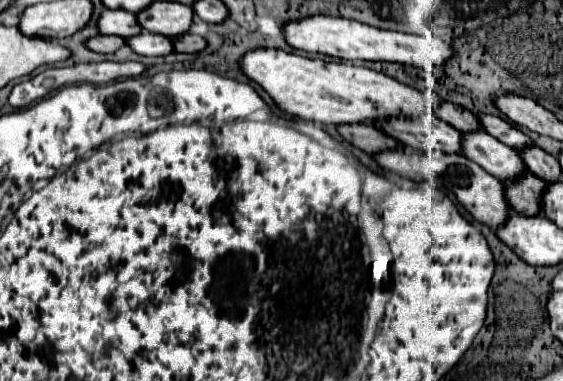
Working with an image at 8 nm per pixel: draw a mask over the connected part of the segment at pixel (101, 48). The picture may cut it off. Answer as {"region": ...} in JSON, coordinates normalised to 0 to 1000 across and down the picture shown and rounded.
{"region":[[[171,94],[156,105],[156,126],[167,136],[181,136],[181,142],[199,142],[213,131],[217,121],[224,121],[224,105],[213,94]]]}

